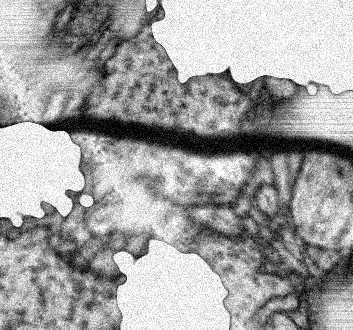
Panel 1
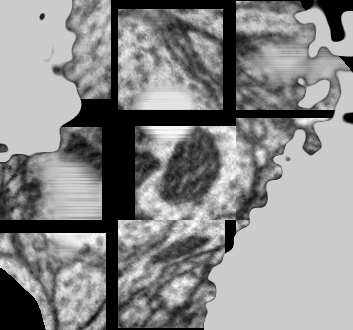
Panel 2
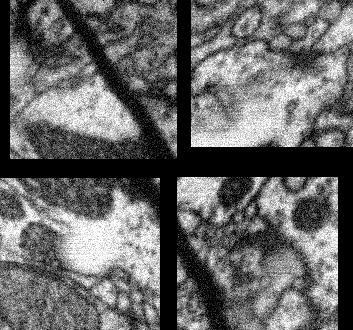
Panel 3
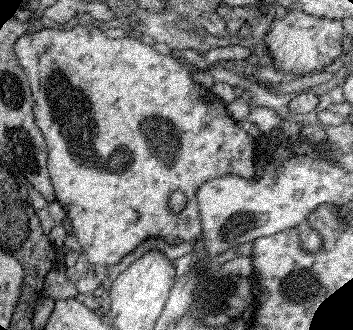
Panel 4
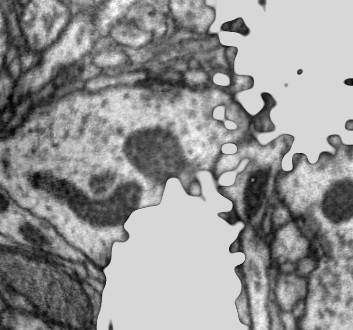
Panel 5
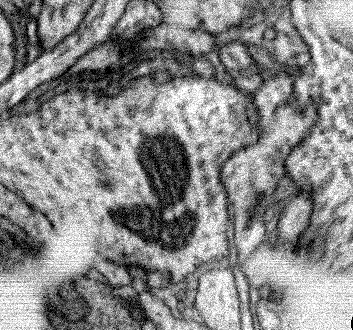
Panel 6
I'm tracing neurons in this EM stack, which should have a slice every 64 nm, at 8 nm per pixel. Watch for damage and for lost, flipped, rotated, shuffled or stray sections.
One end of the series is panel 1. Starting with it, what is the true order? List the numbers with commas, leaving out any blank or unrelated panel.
1, 6, 2, 5, 4, 3

